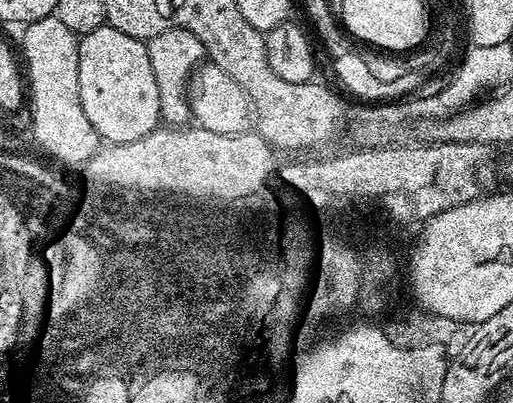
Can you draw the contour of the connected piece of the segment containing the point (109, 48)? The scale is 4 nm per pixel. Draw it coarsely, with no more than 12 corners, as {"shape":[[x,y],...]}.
{"shape":[[79,36],[78,93],[109,144],[161,126],[148,44]]}

